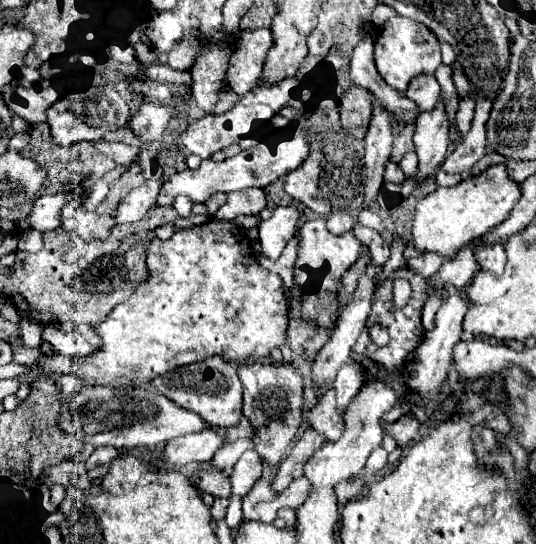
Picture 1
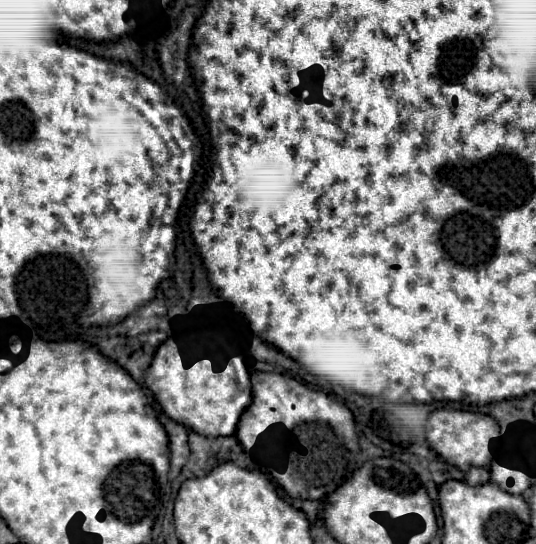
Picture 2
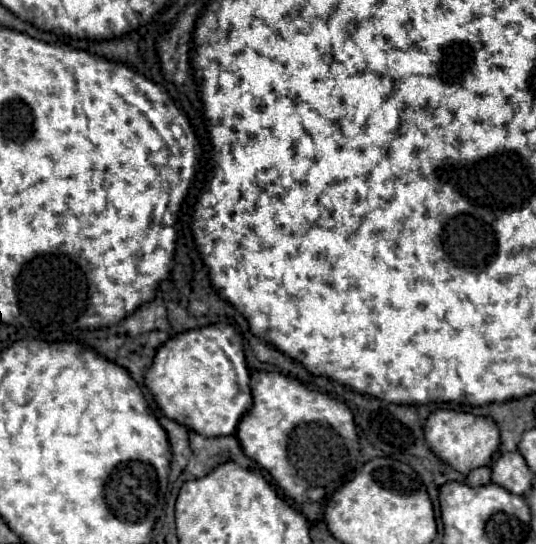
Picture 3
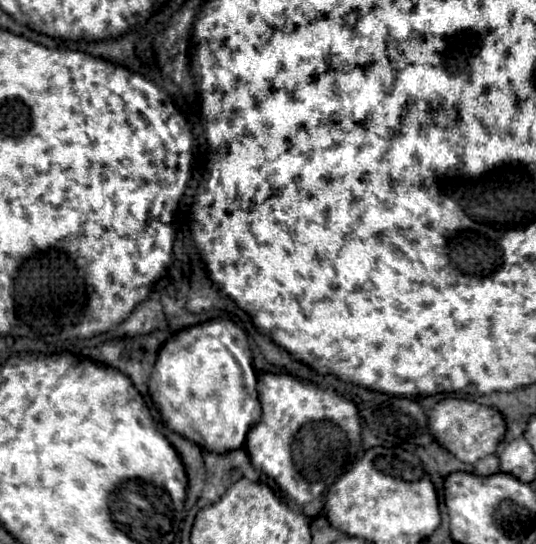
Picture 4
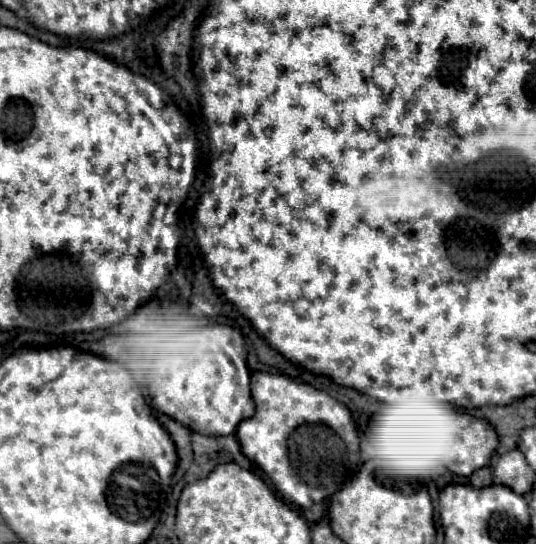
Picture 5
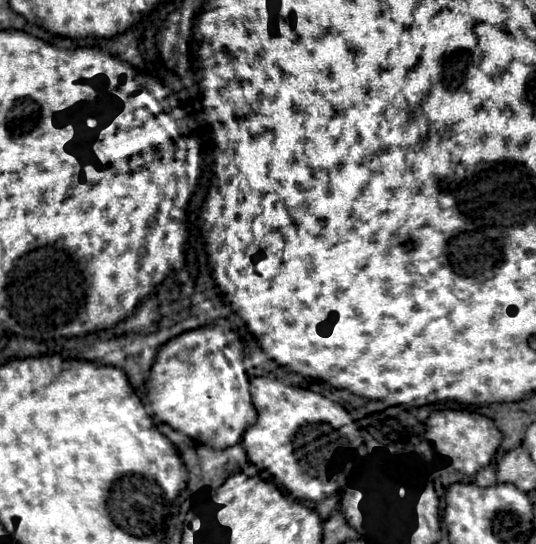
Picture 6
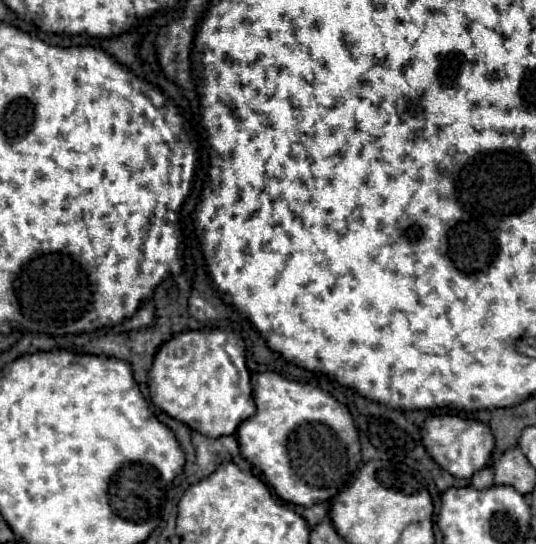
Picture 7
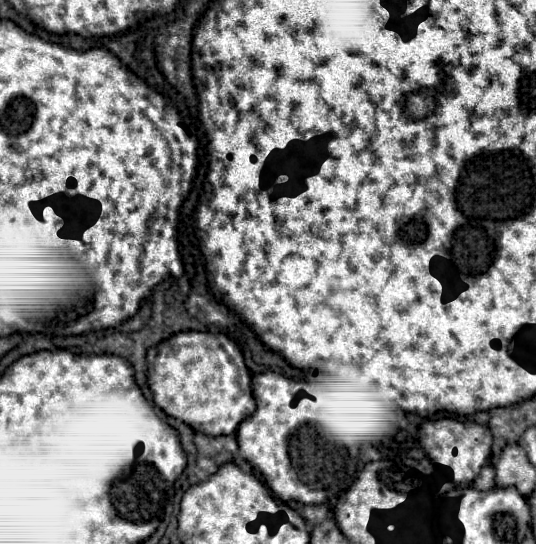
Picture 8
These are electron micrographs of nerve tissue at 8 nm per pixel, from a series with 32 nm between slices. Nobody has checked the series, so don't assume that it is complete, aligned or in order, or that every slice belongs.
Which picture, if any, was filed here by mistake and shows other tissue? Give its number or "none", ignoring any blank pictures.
1

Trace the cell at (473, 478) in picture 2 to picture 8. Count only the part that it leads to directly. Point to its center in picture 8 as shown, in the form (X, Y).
(487, 481)

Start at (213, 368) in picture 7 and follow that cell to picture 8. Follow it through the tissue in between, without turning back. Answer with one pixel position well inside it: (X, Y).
(201, 378)

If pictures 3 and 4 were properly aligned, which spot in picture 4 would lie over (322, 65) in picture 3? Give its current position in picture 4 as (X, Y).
(320, 60)

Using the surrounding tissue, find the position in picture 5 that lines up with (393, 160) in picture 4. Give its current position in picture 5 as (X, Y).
(394, 158)

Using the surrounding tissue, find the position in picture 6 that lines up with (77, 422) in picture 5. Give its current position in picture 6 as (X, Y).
(72, 428)

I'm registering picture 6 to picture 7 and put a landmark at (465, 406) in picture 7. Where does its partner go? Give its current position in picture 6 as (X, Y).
(470, 402)

